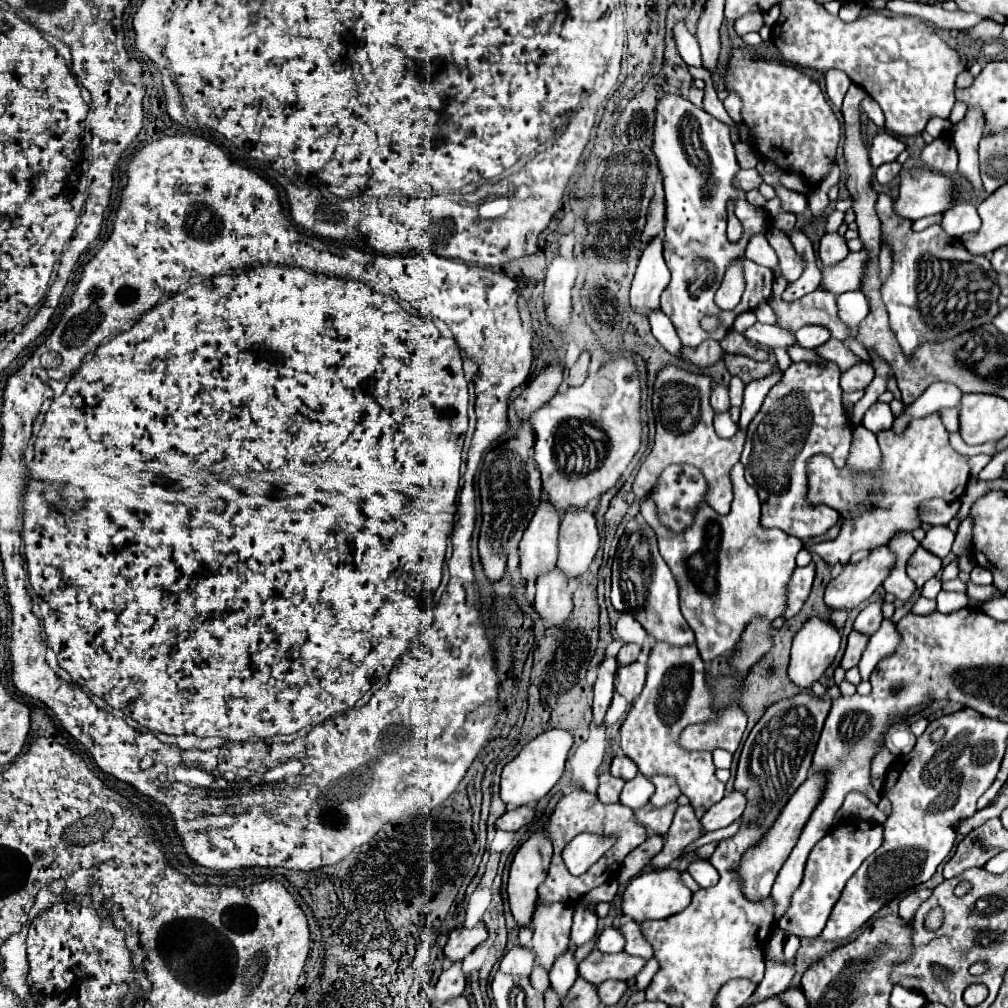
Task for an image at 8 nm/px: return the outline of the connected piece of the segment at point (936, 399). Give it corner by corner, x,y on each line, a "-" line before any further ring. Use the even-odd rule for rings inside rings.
932,383
912,405
908,405
898,419
894,419
892,431
898,435
908,427
912,419
926,417
930,413
936,413
942,407
958,407
960,405
960,389
952,383

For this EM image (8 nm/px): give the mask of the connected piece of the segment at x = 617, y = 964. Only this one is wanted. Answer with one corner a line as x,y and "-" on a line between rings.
594,949
586,959
578,963
578,975
592,985
600,985
608,979
632,979
644,965
644,959
636,959
632,955
628,957
624,955
624,951
604,955

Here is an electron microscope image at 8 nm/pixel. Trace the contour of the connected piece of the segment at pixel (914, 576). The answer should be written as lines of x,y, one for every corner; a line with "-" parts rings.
918,547
912,555
912,559
908,561
906,565
906,571
908,571
908,577
916,583
916,587
920,589
928,579
936,577
938,571
942,569
942,561
932,555
930,551
926,551
924,547

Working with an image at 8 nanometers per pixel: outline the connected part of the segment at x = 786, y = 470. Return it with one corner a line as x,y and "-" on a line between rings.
822,359
822,363
808,363
808,361
792,363
784,371
780,383
772,387
760,411
748,425
748,437
742,451
742,465
746,467
746,481
756,489
762,503
762,517
760,517
762,527
770,527
770,529
776,527
788,535
808,541
816,535
824,535
840,519
840,513
836,509
828,505
814,507
804,499
806,487
808,487
804,483
804,463
808,461
808,457
816,453
824,453
832,457
836,467
842,468
846,464
846,457
850,451
852,425
846,419
844,409
842,409
842,391
840,391
838,379
840,379
840,369
832,361

